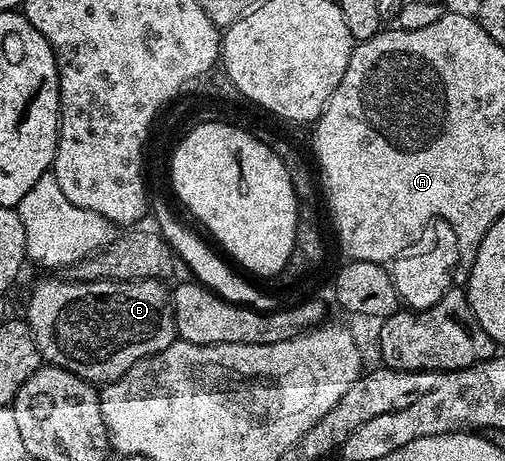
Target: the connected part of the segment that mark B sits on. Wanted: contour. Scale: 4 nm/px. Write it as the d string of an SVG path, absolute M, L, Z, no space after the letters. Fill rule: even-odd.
M63 278L44 279L28 295L28 308L22 312L45 364L61 367L93 385L107 385L122 378L135 363L157 355L177 342L169 288L158 279L129 283L77 283Z

